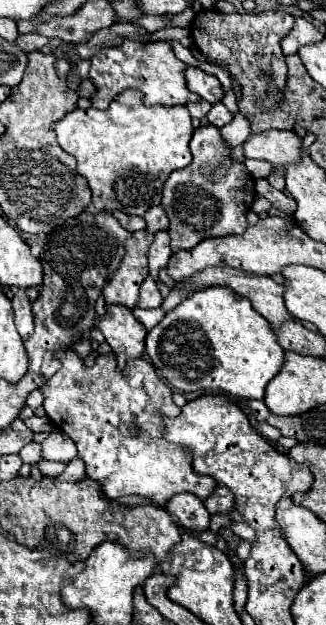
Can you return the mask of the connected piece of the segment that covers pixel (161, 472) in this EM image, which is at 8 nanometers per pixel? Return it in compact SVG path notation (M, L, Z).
M74 349L58 351L58 361L62 363L60 371L40 387L44 395L44 409L52 423L62 429L78 447L78 457L86 463L86 475L96 481L102 491L112 497L124 495L140 495L156 501L158 505L166 505L166 501L176 493L194 493L202 501L214 491L218 485L212 477L202 477L192 471L190 453L184 447L164 441L162 437L162 415L176 417L180 415L180 407L172 401L170 387L156 375L152 363L144 359L132 359L124 371L116 369L116 359L112 353L98 355L92 367L84 365L84 359Z

